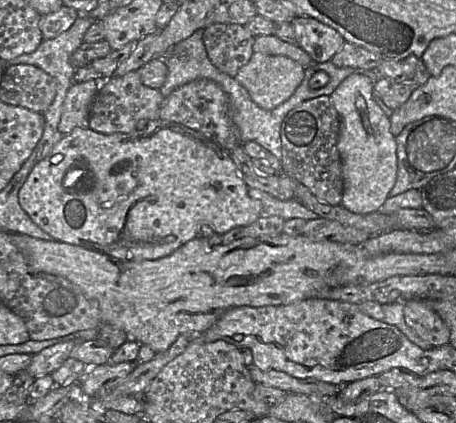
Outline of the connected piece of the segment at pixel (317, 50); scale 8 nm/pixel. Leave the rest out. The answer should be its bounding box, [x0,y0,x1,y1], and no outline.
[291,16,346,63]

